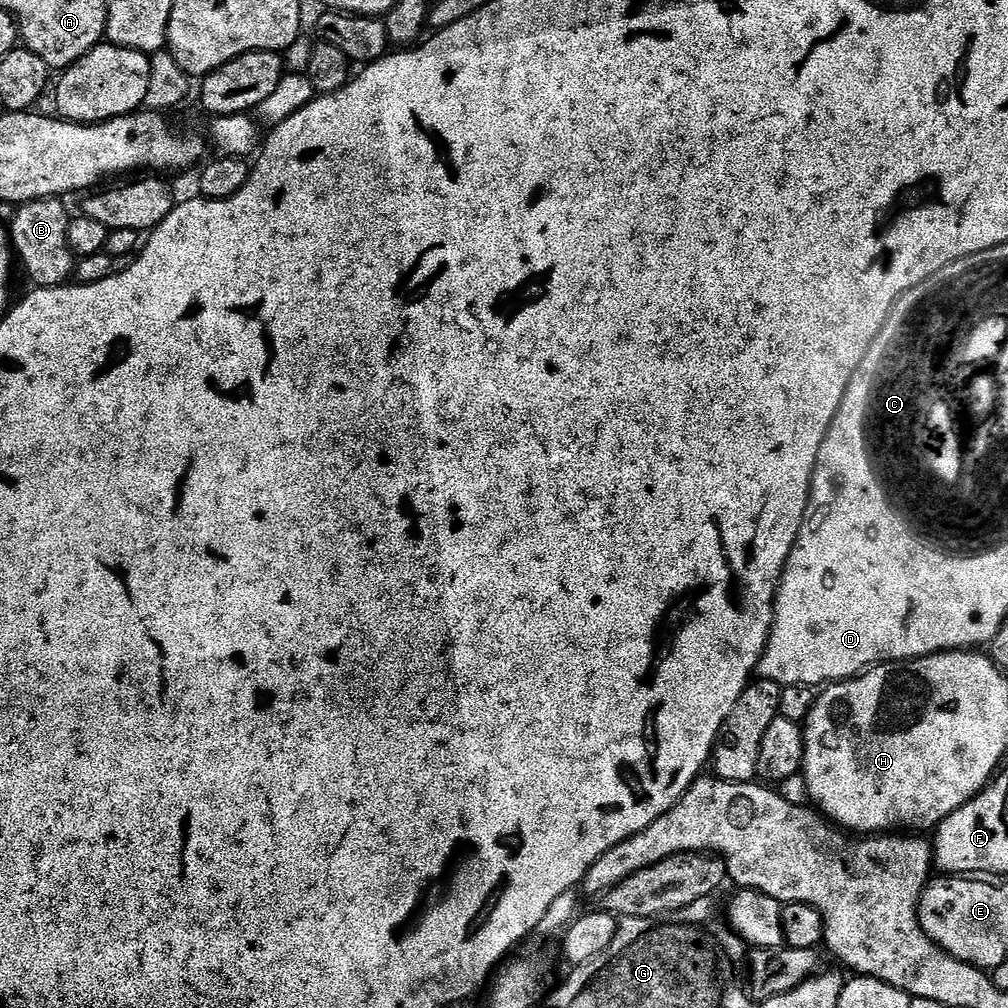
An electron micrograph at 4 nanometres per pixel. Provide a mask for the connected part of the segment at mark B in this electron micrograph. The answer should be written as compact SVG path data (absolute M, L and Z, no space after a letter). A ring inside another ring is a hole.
M49 198L21 204L15 209L16 217L10 223L10 243L37 288L59 288L67 285L74 276L78 260L72 255L66 238L70 211L64 203L63 199Z

